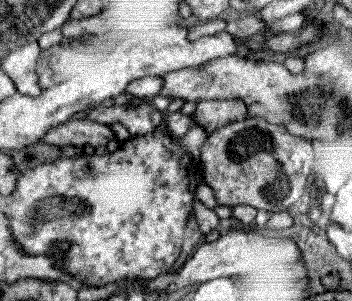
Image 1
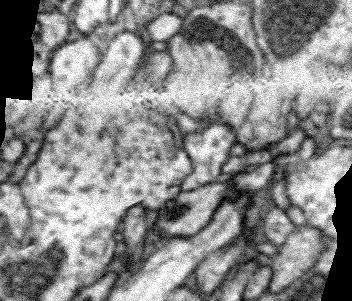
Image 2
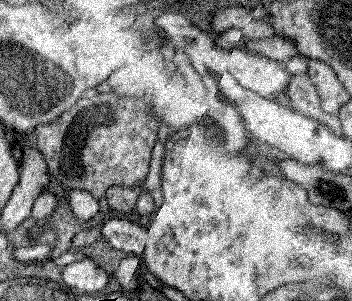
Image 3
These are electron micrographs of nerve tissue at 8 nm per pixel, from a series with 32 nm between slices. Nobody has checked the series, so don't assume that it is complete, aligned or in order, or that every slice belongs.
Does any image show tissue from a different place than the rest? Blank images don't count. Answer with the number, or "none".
none

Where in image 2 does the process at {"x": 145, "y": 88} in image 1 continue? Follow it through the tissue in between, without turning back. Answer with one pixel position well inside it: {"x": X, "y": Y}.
{"x": 183, "y": 216}

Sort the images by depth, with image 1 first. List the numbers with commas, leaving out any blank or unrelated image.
1, 2, 3

